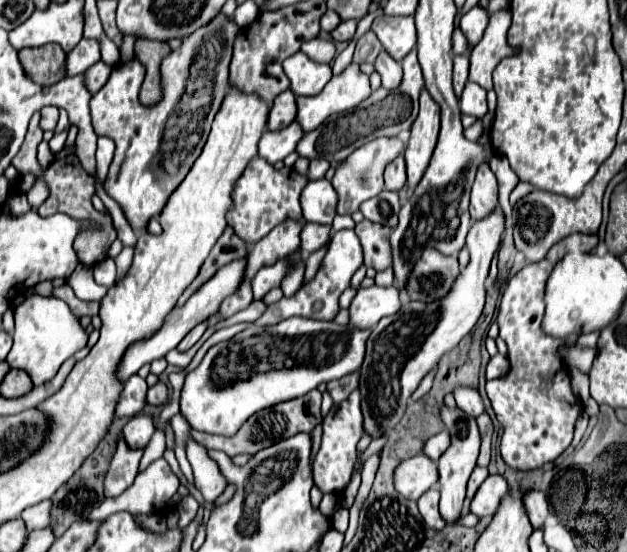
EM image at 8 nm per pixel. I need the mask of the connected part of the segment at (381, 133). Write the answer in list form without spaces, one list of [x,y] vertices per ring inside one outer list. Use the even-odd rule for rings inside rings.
[[[415,49],[401,61],[401,65],[403,65],[403,83],[395,95],[389,95],[389,97],[369,95],[361,107],[349,113],[335,113],[333,117],[327,117],[317,129],[305,133],[305,137],[297,145],[297,153],[307,159],[327,159],[329,163],[333,161],[339,163],[345,157],[349,157],[353,149],[357,149],[359,145],[365,145],[365,141],[373,141],[377,137],[395,137],[397,133],[409,129],[415,121],[419,95],[425,83],[423,83],[423,73],[421,73]]]

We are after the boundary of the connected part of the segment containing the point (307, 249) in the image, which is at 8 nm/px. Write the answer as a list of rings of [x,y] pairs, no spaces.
[[[305,223],[301,231],[301,253],[311,255],[331,241],[331,225]]]

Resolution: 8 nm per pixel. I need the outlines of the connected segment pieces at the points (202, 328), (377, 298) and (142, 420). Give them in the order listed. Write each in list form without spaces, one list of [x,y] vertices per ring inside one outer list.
[[[203,321],[201,325],[197,325],[193,331],[189,331],[189,333],[185,335],[185,339],[181,341],[181,345],[177,345],[177,349],[179,349],[179,351],[187,351],[189,347],[193,347],[193,345],[201,339],[201,335],[207,331],[207,327],[209,327],[209,321]]]
[[[359,287],[349,307],[349,325],[355,329],[373,329],[381,317],[397,313],[401,307],[397,287]]]
[[[137,415],[123,427],[123,437],[129,449],[145,449],[153,433],[155,433],[155,423],[149,415]]]

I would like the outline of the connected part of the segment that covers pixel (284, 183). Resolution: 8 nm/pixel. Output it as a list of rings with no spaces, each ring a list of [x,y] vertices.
[[[263,157],[251,159],[251,163],[237,179],[237,185],[233,189],[233,207],[227,213],[229,225],[243,241],[249,241],[249,245],[253,245],[285,219],[303,221],[299,195],[307,183],[309,183],[307,175],[301,175],[295,169],[283,167],[283,171],[277,171]]]

